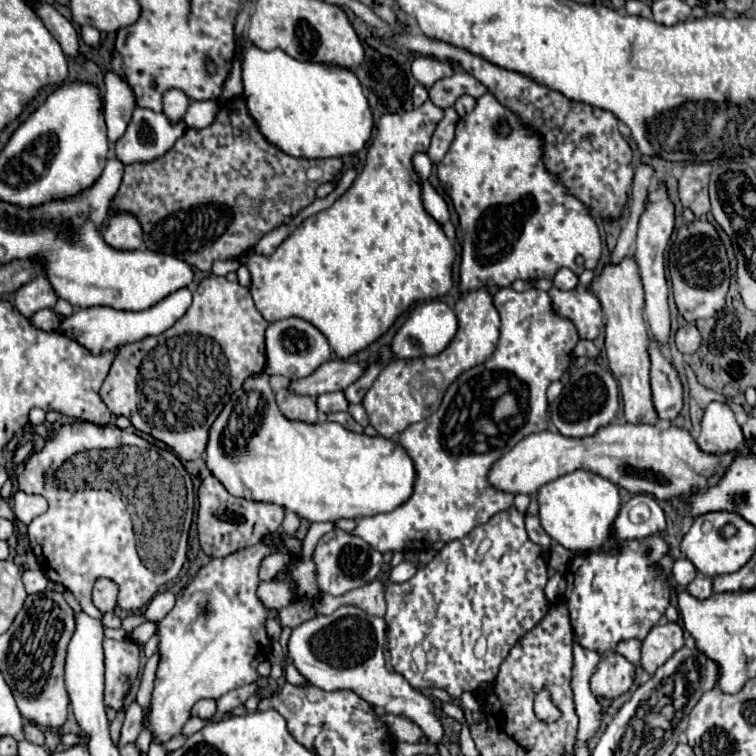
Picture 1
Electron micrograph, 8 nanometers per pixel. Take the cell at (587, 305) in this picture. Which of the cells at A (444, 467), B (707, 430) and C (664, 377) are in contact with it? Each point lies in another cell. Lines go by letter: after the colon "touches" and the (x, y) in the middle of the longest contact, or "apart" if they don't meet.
A: touches (561, 316)
B: apart
C: apart

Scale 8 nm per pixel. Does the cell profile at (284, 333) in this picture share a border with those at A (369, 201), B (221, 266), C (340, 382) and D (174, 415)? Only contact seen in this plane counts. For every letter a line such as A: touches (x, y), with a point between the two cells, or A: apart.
A: touches (311, 325)
B: apart
C: touches (311, 372)
D: touches (264, 348)

